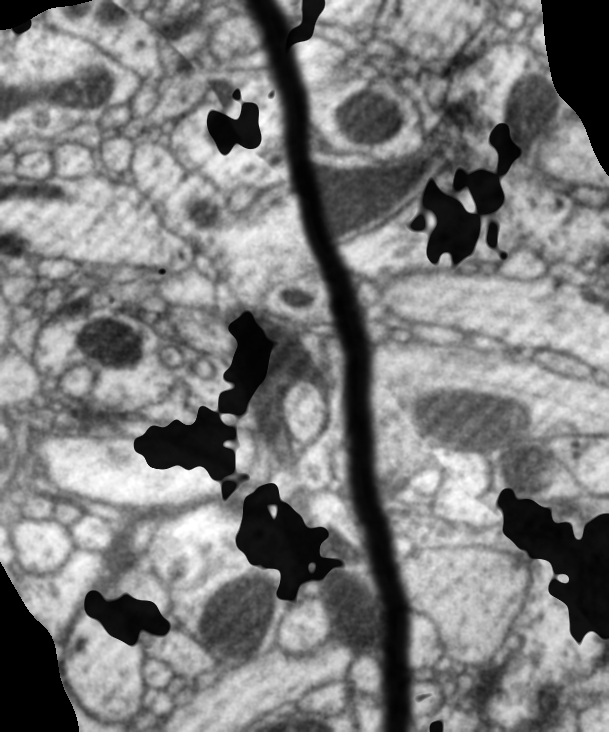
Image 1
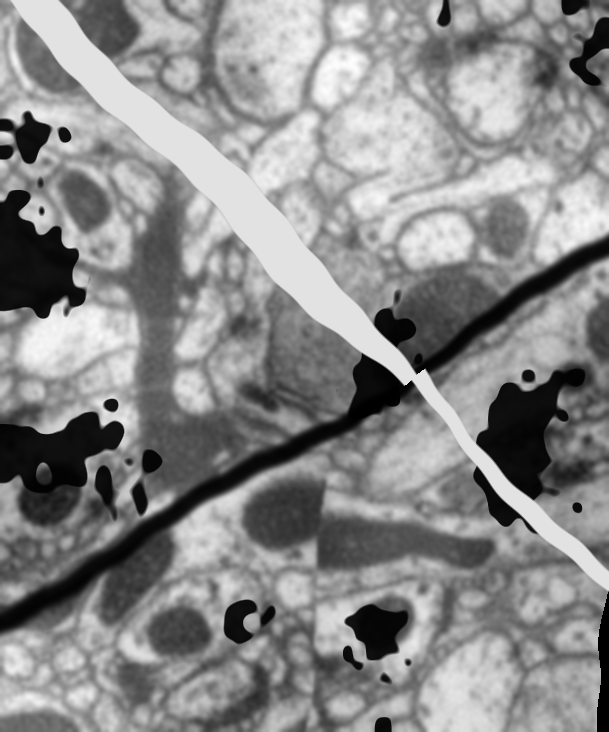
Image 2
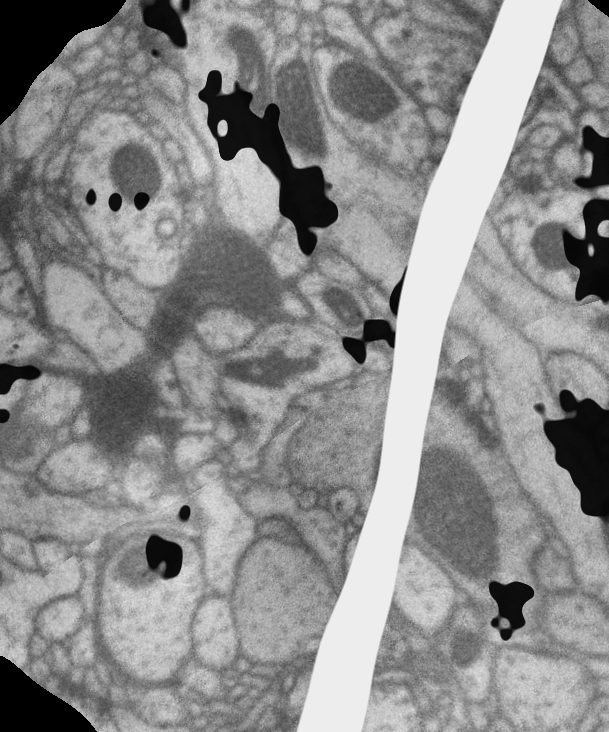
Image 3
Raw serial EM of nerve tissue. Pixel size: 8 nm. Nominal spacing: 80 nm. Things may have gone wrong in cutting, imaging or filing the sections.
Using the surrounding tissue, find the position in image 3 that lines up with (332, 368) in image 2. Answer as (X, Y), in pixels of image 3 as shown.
(374, 409)

